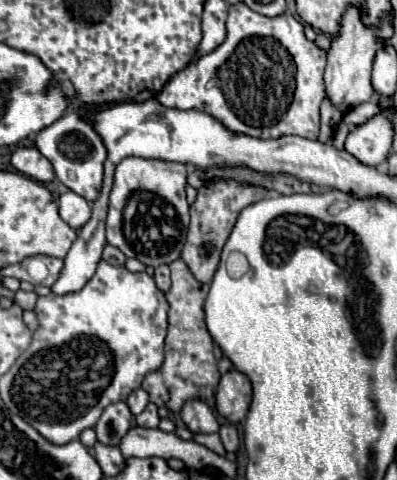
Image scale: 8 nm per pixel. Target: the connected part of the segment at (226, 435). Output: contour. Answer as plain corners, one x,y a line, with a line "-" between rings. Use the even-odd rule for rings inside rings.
224,424
222,428
220,428
220,436
222,436
222,442
224,442
224,448
228,450
228,452
234,452
236,448
238,448
238,430
236,430
236,426
234,424

